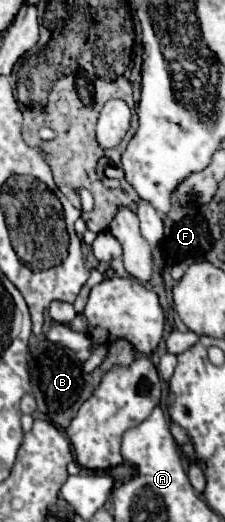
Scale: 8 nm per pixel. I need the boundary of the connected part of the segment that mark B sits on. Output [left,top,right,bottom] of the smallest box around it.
[28,340,134,430]

